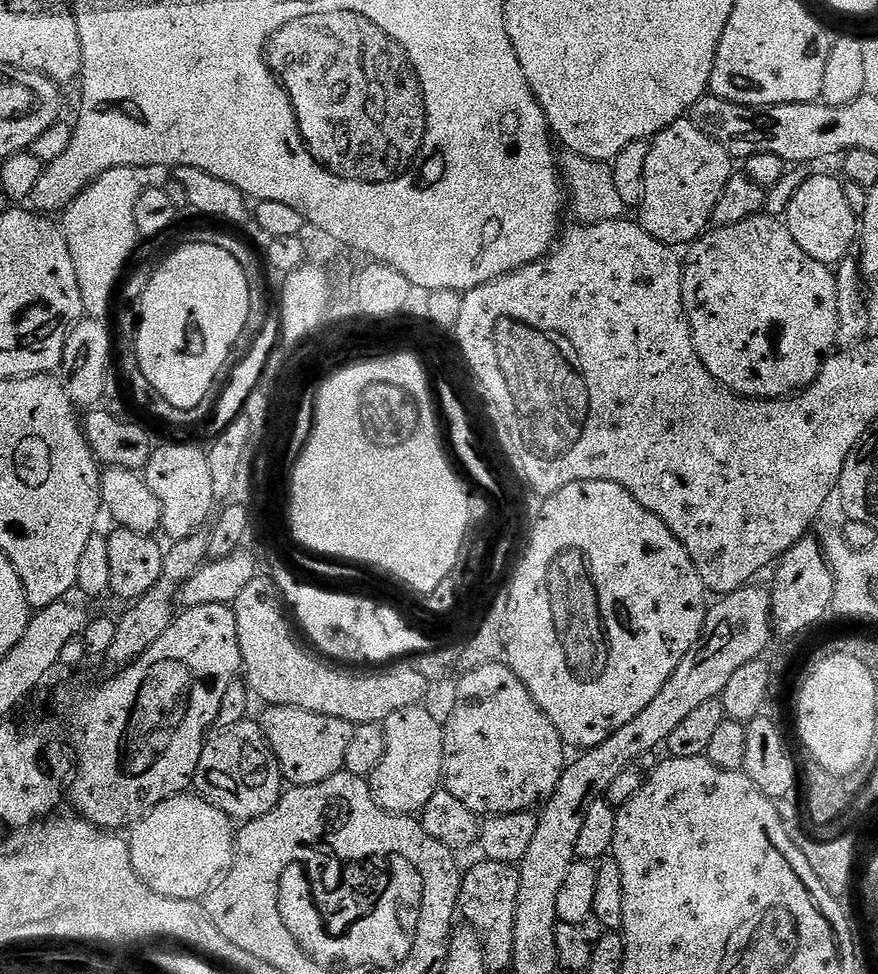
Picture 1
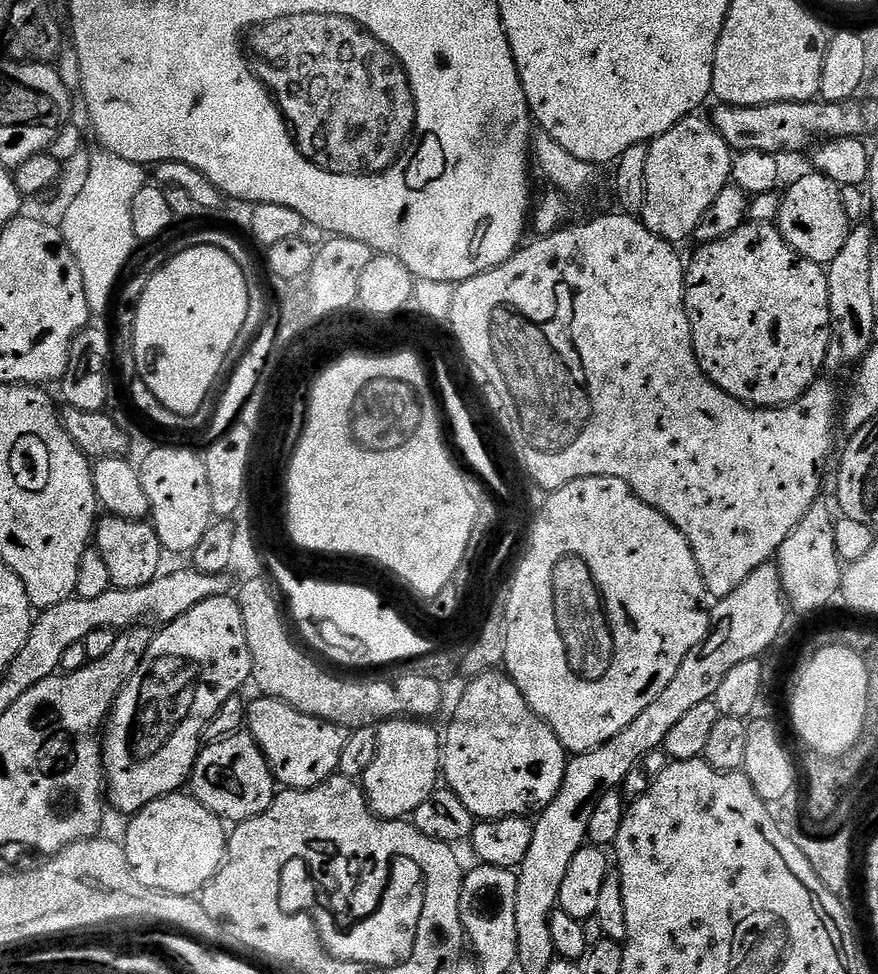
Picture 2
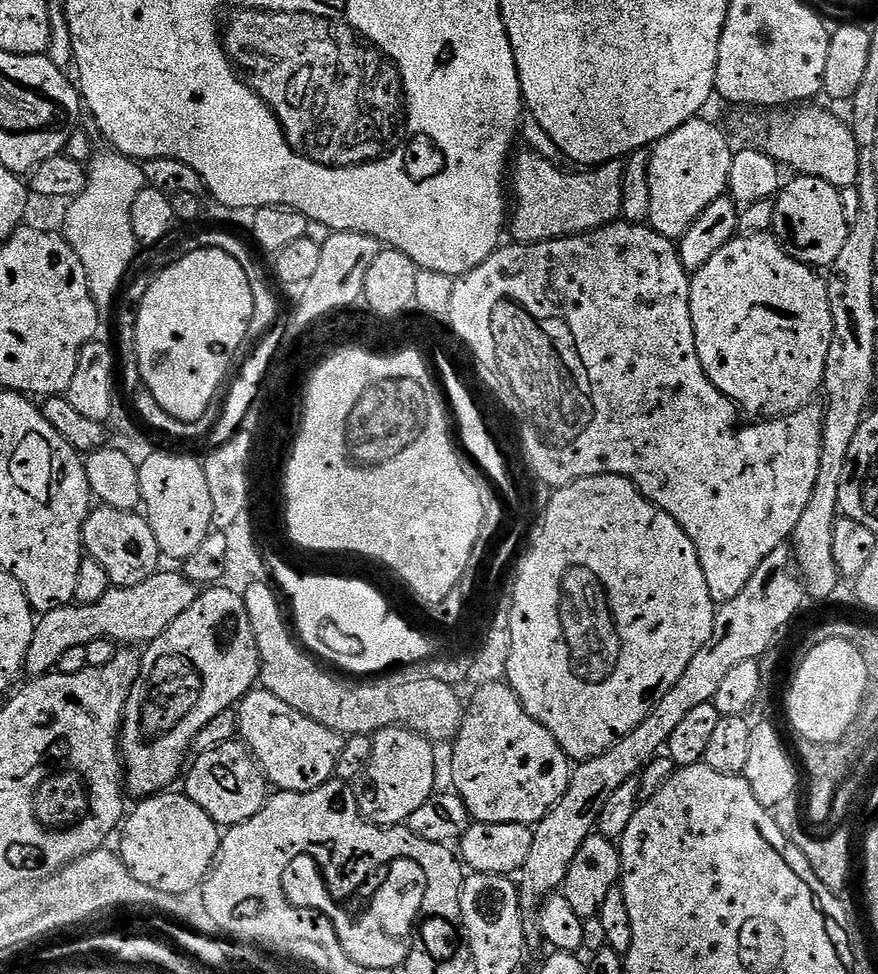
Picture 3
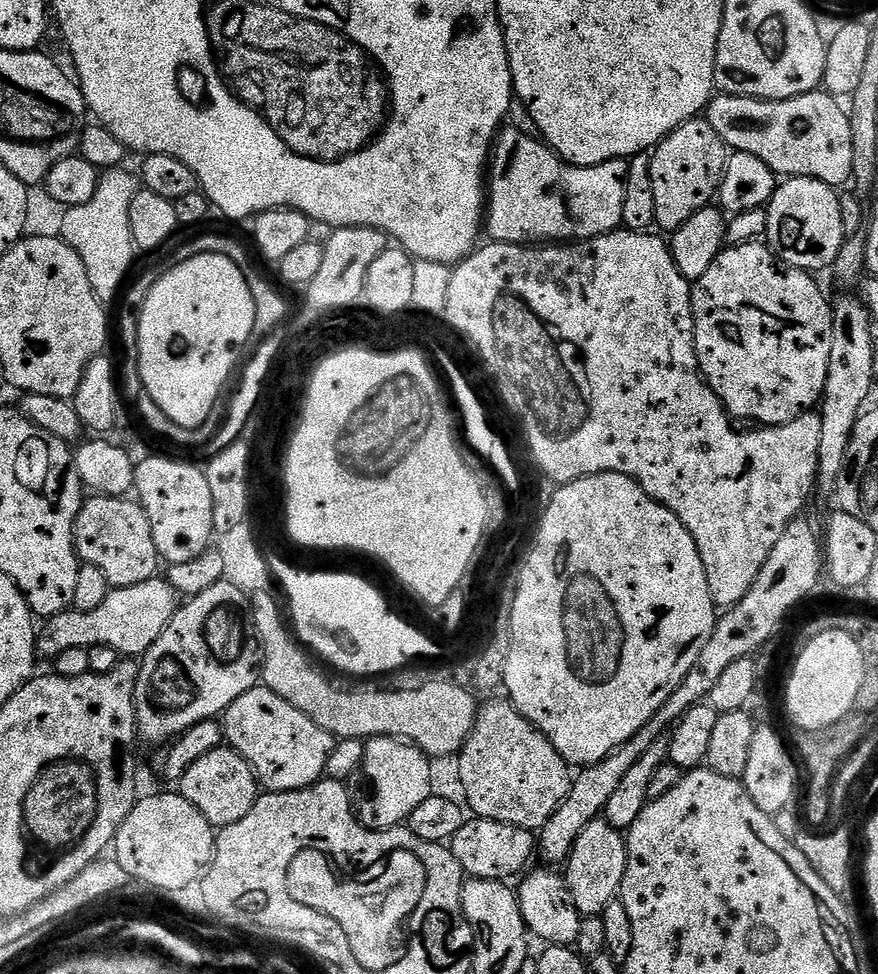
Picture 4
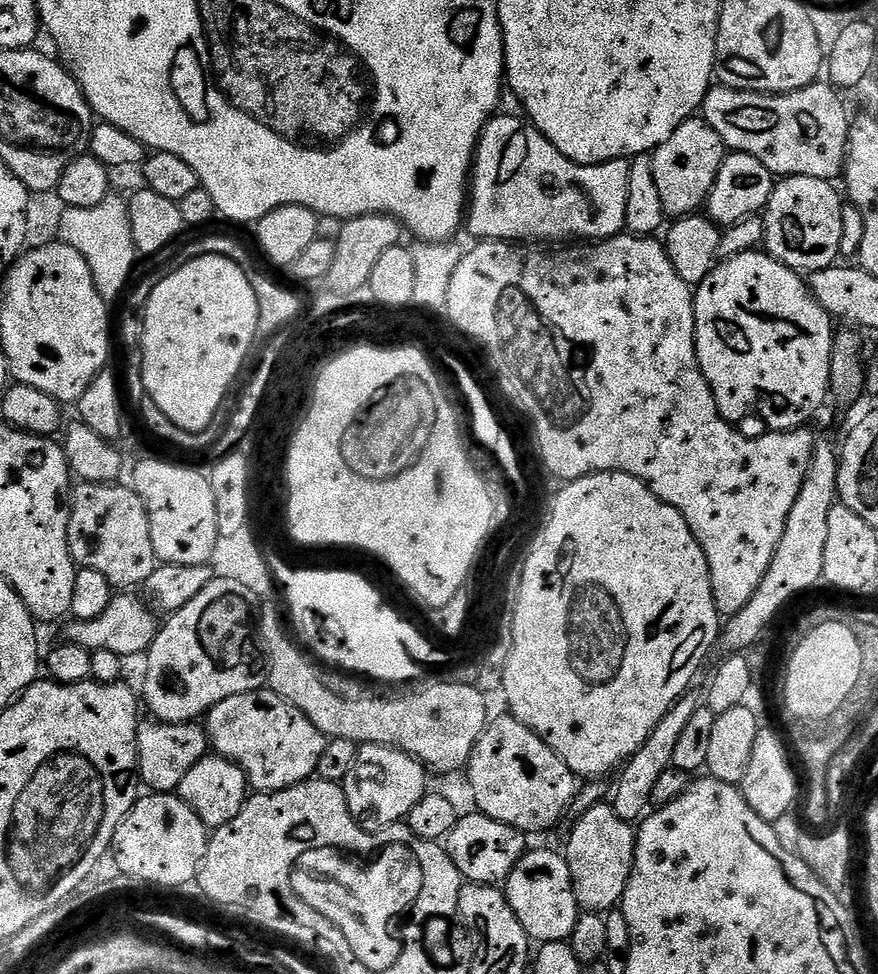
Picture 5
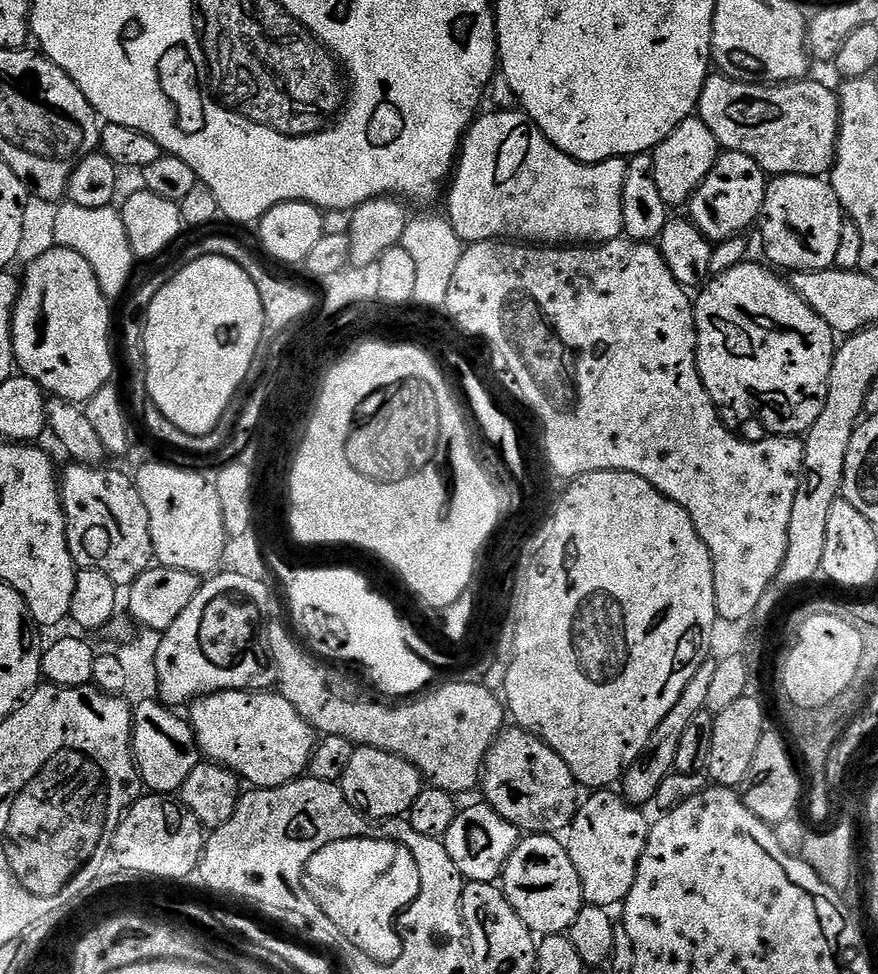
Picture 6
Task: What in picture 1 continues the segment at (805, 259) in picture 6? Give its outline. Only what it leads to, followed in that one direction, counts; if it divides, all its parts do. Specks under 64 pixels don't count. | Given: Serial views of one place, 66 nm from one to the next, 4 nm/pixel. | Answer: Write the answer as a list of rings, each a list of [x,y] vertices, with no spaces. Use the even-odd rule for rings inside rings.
[[[809,175],[798,186],[794,198],[786,209],[786,223],[794,242],[818,262],[835,266],[853,251],[858,240],[858,217],[846,202],[845,185],[832,176]],[[840,183],[840,184],[839,184]]]

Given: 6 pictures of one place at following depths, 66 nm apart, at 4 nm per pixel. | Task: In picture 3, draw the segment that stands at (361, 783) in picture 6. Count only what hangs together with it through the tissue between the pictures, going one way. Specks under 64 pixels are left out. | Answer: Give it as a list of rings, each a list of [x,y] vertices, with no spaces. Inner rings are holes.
[[[383,728],[372,736],[368,785],[359,793],[360,812],[380,828],[407,825],[410,814],[422,807],[437,791],[436,752],[433,741],[408,728]]]

